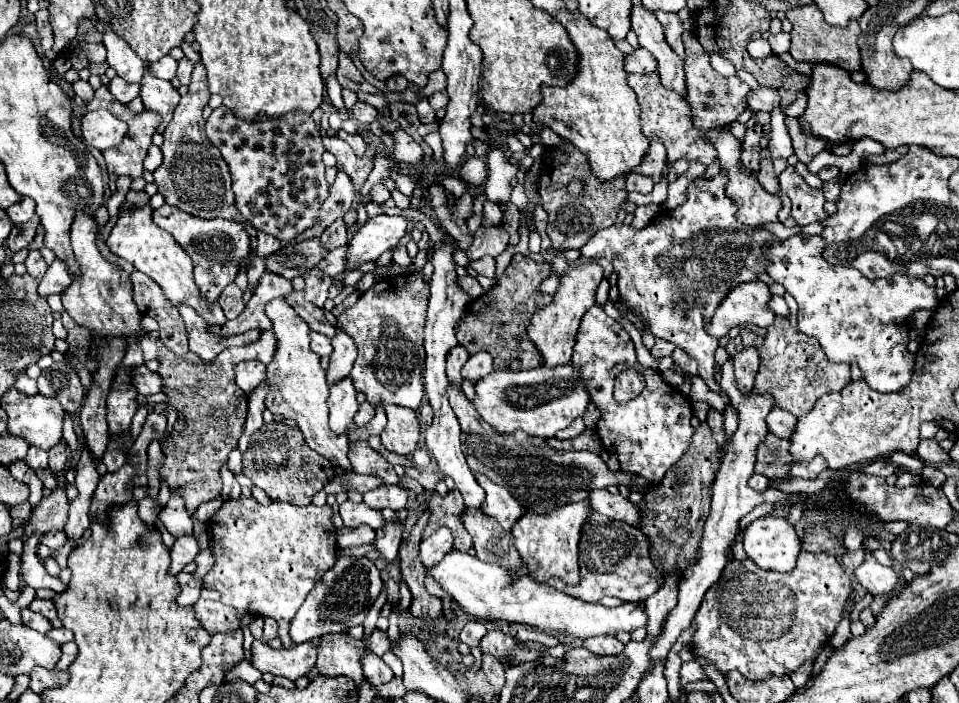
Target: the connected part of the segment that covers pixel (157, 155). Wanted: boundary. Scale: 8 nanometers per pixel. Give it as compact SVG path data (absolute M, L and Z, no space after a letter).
M152 145L152 147L148 149L146 161L144 161L144 169L146 169L146 171L154 171L154 169L160 167L160 163L162 163L162 151L160 151L160 147Z

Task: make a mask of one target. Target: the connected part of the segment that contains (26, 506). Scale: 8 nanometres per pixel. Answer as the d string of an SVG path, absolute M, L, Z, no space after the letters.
M24 501L24 503L16 505L16 507L12 507L12 509L10 509L10 513L12 513L12 525L20 525L22 521L30 519L32 511L34 511L34 507L32 507L28 501Z

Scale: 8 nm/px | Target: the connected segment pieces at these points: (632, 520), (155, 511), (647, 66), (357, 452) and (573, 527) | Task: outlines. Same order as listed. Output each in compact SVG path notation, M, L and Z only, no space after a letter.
M596 489L590 493L590 503L594 511L606 515L608 519L616 519L636 529L642 529L640 515L636 515L636 503L624 499L622 495L612 495L608 489Z
M146 497L146 499L142 499L140 503L138 503L138 515L142 517L142 521L144 523L152 523L152 525L156 525L158 523L158 515L164 511L164 505L160 505L156 499L152 499L152 497Z
M636 47L630 55L626 55L624 69L628 73L652 73L656 71L656 59L642 47Z
M354 441L350 445L350 455L354 473L364 473L364 475L376 475L380 477L386 485L396 485L400 483L400 477L396 475L394 467L382 457L380 451L372 449L366 441Z
M588 499L578 503L566 503L564 507L556 507L548 515L540 515L534 511L524 511L524 515L512 527L514 545L532 569L532 577L542 583L550 577L560 577L564 583L578 583L580 569L578 569L578 543L582 537L582 527L586 519L590 519L592 507Z

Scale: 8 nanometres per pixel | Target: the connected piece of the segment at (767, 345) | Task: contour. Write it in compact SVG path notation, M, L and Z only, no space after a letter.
M776 317L772 327L768 327L762 345L756 349L760 353L760 369L754 381L754 391L758 395L770 393L780 409L796 417L808 413L820 395L828 391L842 391L850 383L850 365L830 361L820 343L800 333L788 317Z

